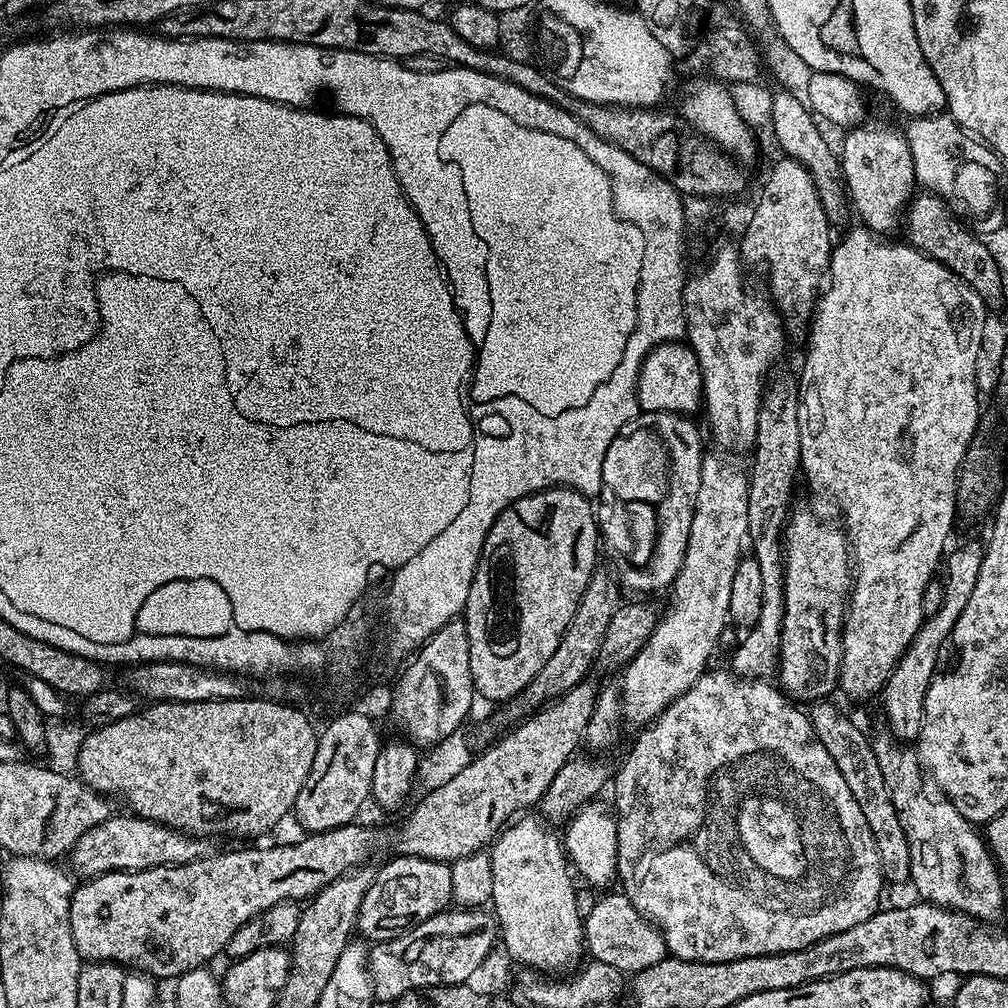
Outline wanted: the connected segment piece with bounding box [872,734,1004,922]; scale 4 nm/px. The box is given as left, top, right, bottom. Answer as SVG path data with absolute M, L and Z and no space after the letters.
M891 734L883 735L872 740L872 749L878 758L878 766L882 766L882 778L886 778L886 790L890 790L894 810L898 810L898 822L902 822L902 830L906 830L906 846L910 846L910 884L916 887L920 895L917 897L921 901L937 904L940 908L949 908L976 922L996 922L1004 912L1004 884L1000 881L1001 869L983 835L948 799L935 800L928 796L924 789L926 773L920 766L915 747L897 740Z

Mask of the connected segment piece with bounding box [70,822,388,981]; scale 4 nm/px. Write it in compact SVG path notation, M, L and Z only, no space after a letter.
M353 822L329 832L308 834L303 837L305 840L300 840L297 844L276 844L273 848L240 848L237 852L220 852L217 856L205 854L200 859L185 864L168 864L164 868L143 868L140 872L107 872L101 876L85 879L72 893L70 902L70 934L74 934L74 946L78 950L81 961L84 962L109 960L115 964L125 965L129 969L139 970L153 978L159 978L161 981L163 981L162 979L171 981L173 978L185 976L190 970L207 965L216 954L225 951L228 947L228 939L232 937L234 930L238 930L238 926L250 922L252 916L257 916L262 910L287 900L307 901L317 892L321 892L330 882L334 882L354 868L367 865L368 859L387 842L388 836L376 828L367 828L366 825L360 823Z

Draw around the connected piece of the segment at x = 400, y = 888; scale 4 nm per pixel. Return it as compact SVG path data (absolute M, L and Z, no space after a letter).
M393 855L391 859L375 875L356 915L355 931L368 942L393 940L395 936L409 932L414 926L445 911L453 903L451 863L417 856Z

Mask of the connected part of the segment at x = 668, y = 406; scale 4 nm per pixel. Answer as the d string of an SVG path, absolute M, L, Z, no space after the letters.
M665 342L653 348L638 370L636 402L644 412L678 412L693 414L701 411L704 383L696 351L684 342Z

